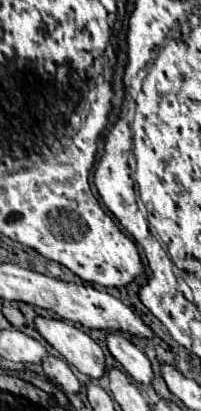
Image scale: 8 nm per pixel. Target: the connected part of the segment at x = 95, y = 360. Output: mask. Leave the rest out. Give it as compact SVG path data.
M35 317L37 333L59 351L69 365L77 367L91 379L99 379L105 373L105 355L101 347L71 321Z

